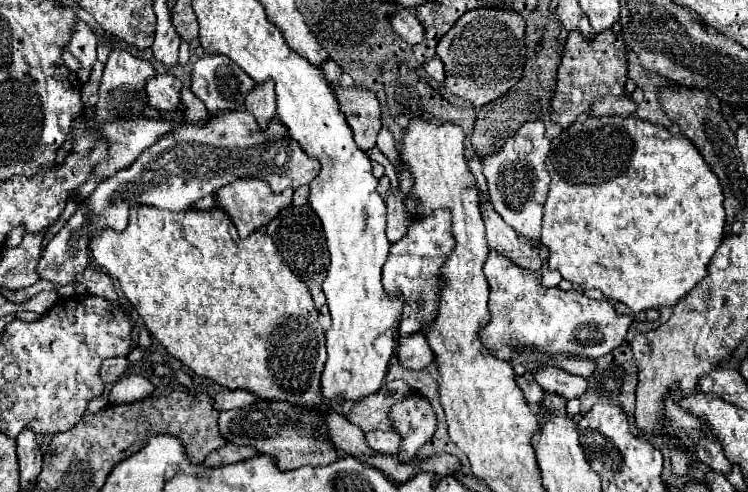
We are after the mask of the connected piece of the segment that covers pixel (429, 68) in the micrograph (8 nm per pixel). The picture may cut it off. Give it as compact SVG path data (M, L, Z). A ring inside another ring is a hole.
M434 58L434 60L428 60L426 64L424 64L424 70L438 82L438 84L442 84L444 82L444 68L442 68L442 62L438 60L438 58Z

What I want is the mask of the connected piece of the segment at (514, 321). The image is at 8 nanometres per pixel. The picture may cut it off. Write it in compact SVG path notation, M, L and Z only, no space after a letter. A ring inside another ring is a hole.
M492 250L485 262L484 273L490 287L488 301L490 322L482 328L480 338L490 348L490 352L502 360L508 360L508 362L514 360L514 362L524 364L524 360L532 360L532 352L544 352L544 356L572 354L572 356L588 356L596 360L612 352L614 348L618 348L624 342L626 332L632 324L630 316L616 314L614 304L610 300L590 300L588 296L576 290L564 292L560 288L544 288L540 284L542 272L520 268L506 256L500 256Z

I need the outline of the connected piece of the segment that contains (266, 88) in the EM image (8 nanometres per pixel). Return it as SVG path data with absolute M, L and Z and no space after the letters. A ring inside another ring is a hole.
M266 82L260 86L254 86L254 90L246 96L244 102L246 110L256 118L258 128L266 130L268 122L276 114L276 96L274 96L274 82Z

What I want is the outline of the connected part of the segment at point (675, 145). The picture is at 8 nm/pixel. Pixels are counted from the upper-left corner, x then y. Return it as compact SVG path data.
M602 116L602 118L586 118L584 122L574 122L570 128L566 128L558 138L552 140L552 148L546 160L546 168L550 172L550 188L548 198L544 204L544 218L542 218L542 244L548 248L548 268L558 270L564 280L570 280L572 284L580 288L598 288L606 298L624 302L632 308L632 312L640 312L646 308L658 308L658 306L674 306L680 298L684 298L696 282L700 282L706 276L706 266L718 246L724 240L724 192L720 188L718 176L708 168L696 146L680 136L668 132L664 126L640 120L636 116Z

